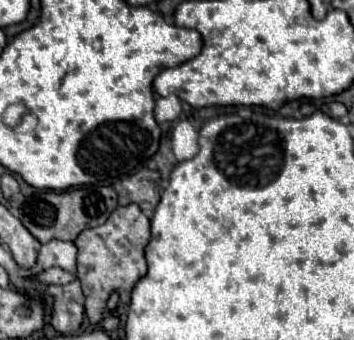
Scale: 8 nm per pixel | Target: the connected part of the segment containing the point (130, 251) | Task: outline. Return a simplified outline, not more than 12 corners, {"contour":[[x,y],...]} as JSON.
{"contour":[[117,206],[83,230],[77,278],[99,324],[111,292],[129,302],[147,274],[149,218]]}

